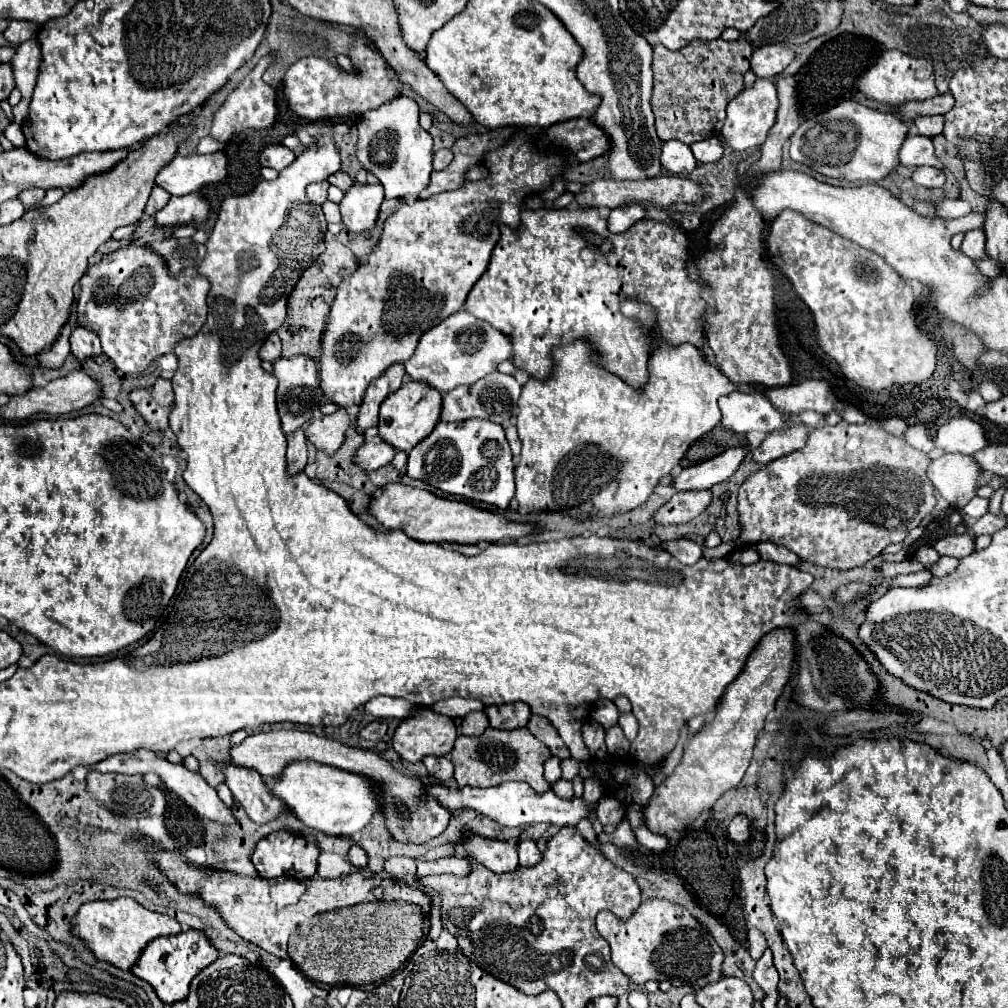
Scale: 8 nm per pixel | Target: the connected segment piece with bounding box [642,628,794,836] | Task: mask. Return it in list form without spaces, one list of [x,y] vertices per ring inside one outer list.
[[[778,628],[768,632],[758,648],[750,654],[742,674],[734,680],[716,708],[716,716],[700,734],[692,736],[686,744],[682,762],[664,782],[657,786],[644,806],[644,824],[654,834],[668,834],[672,830],[684,831],[704,810],[713,808],[714,802],[728,790],[736,788],[752,760],[754,742],[764,728],[766,716],[774,710],[782,688],[786,686],[794,668],[794,636],[790,630]]]

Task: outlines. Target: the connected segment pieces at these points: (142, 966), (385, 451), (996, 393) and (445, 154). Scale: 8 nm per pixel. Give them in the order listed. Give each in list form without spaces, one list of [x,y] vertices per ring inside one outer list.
[[[186,930],[186,932],[174,934],[174,936],[160,936],[142,950],[140,958],[130,968],[130,972],[134,976],[138,976],[140,980],[146,980],[164,1004],[174,1004],[188,996],[188,986],[190,986],[192,978],[202,968],[206,968],[208,964],[212,964],[218,958],[218,952],[214,952],[214,950],[216,948],[198,930]]]
[[[374,436],[372,440],[366,440],[356,452],[354,452],[354,458],[352,462],[366,470],[366,472],[372,472],[380,466],[386,466],[390,464],[390,460],[394,458],[396,450],[390,446],[390,444],[384,444],[384,440],[380,440],[380,436]]]
[[[986,378],[986,380],[980,384],[978,392],[982,394],[982,398],[984,398],[986,402],[994,402],[994,400],[1002,397],[1000,386],[996,386],[994,380],[990,380],[990,378]]]
[[[438,150],[438,152],[434,152],[434,158],[432,158],[434,170],[444,170],[450,162],[452,162],[452,150]]]

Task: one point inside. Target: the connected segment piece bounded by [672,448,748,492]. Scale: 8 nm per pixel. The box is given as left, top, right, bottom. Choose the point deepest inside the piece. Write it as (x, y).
(702, 476)

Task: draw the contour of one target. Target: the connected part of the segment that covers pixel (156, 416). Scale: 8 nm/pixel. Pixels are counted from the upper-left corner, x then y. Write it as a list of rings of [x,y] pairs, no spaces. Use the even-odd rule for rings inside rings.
[[[158,378],[148,388],[136,388],[130,392],[134,408],[152,430],[164,430],[168,426],[168,412],[172,412],[174,406],[172,398],[172,384],[164,378]]]

